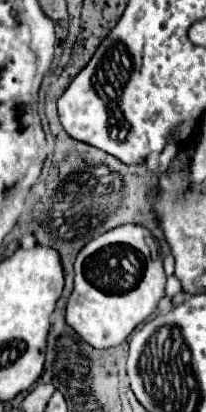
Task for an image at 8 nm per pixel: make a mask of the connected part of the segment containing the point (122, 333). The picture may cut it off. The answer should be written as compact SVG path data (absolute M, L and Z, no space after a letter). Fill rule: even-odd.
M125 224L93 238L75 260L75 288L67 302L67 324L93 348L113 348L145 322L165 298L163 258L147 244L149 230Z

